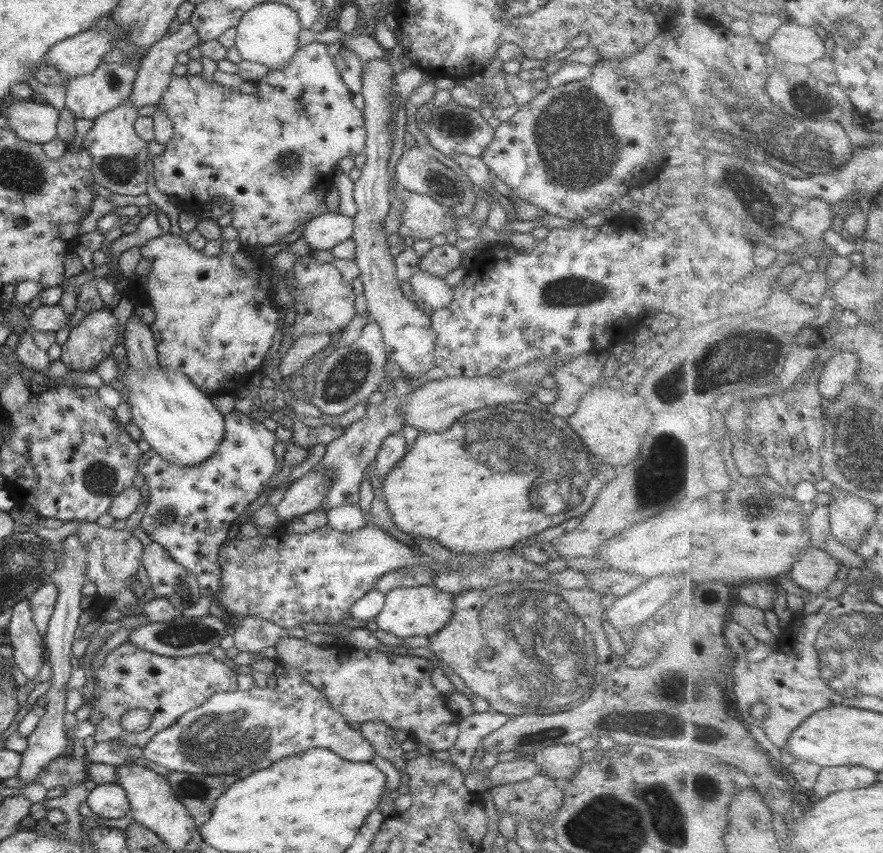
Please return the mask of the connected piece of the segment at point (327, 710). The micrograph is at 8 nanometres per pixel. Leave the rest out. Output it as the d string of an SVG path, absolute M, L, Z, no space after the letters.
M280 663L277 664L276 671L274 671L278 681L277 687L274 690L270 690L270 688L259 688L258 686L254 686L252 689L248 691L235 691L232 692L220 692L215 696L212 696L204 705L200 707L196 707L193 710L185 713L184 716L180 718L180 721L176 722L171 728L166 728L160 732L157 732L155 737L149 740L149 744L146 744L142 751L142 756L150 760L150 762L155 762L160 766L164 766L164 768L168 768L178 772L185 772L190 774L207 774L207 775L215 775L225 774L225 776L238 776L242 779L242 776L248 776L248 774L252 774L252 772L256 772L256 770L260 770L260 768L270 767L272 763L275 763L276 760L280 760L286 758L287 756L292 756L292 754L296 754L296 752L304 752L309 748L329 748L332 752L335 752L338 756L341 756L344 760L349 760L350 762L368 762L371 761L375 757L375 750L373 746L368 742L368 740L364 739L360 732L352 730L348 725L348 722L340 713L336 712L334 708L331 708L332 705L328 703L328 700L314 687L312 684L308 683L308 681L302 679L302 675L298 672L298 669L284 667Z

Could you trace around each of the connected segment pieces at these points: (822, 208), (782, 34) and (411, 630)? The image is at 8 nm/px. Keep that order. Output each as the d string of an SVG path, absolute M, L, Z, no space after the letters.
M810 198L804 205L796 207L790 219L792 228L800 231L808 244L819 242L826 231L834 227L834 210L832 204L820 198Z
M786 22L766 44L780 61L810 66L828 56L827 42L814 27Z
M434 585L398 587L385 594L385 603L374 622L380 629L408 638L408 636L429 636L442 630L453 617L455 595L444 592Z

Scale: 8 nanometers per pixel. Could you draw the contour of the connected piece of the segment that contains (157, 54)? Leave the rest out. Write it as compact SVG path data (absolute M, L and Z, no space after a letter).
M188 22L182 23L176 32L166 33L160 40L149 46L148 53L140 58L141 63L128 100L138 108L144 105L156 105L174 77L172 70L177 62L176 56L198 45L199 40L196 29Z

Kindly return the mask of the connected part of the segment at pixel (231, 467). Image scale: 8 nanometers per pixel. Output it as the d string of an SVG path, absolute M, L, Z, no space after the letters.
M234 408L225 416L224 436L213 461L191 467L172 465L162 460L152 448L140 458L138 470L144 474L150 490L150 504L144 511L142 528L152 541L168 548L167 553L172 560L187 568L196 577L203 597L216 594L220 588L221 568L217 561L220 545L226 540L230 526L236 522L236 518L266 490L268 480L278 470L277 447L278 440L274 431L266 429L262 422Z

